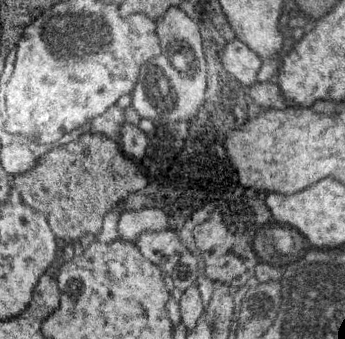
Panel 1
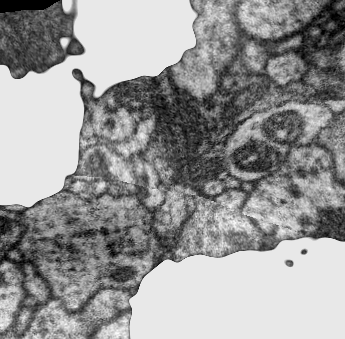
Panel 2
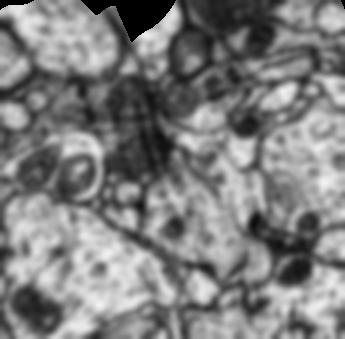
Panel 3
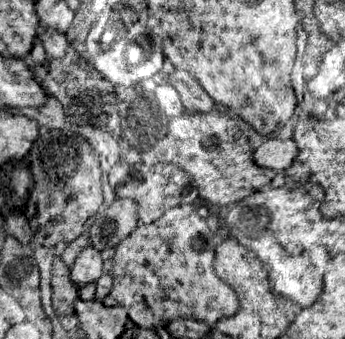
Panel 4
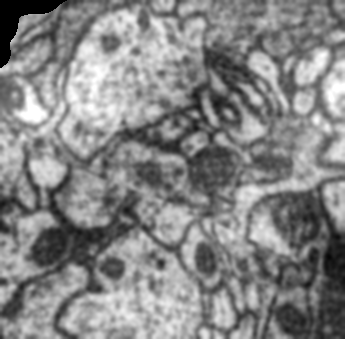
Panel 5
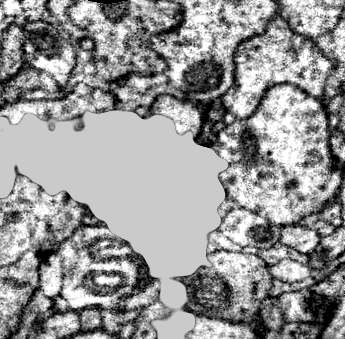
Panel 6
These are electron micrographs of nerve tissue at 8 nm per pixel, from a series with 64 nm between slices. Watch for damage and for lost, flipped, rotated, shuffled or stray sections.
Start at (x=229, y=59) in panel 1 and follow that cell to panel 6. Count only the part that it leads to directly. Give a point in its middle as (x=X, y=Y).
(x=62, y=324)

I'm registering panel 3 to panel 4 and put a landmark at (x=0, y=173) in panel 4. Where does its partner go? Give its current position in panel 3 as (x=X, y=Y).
(x=180, y=44)

